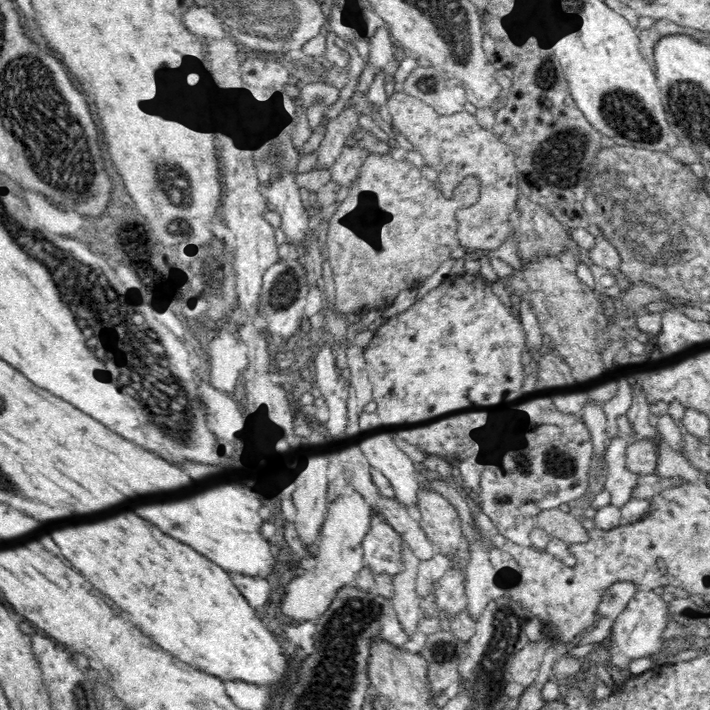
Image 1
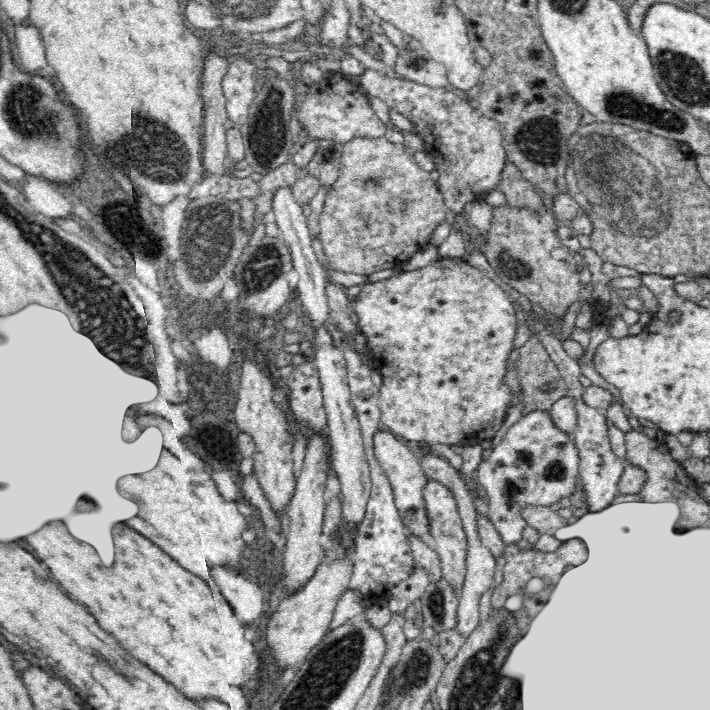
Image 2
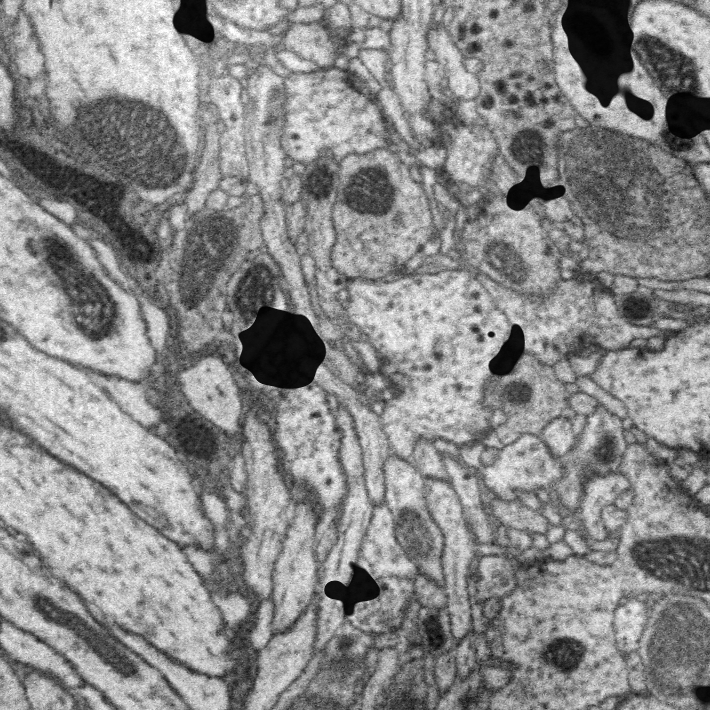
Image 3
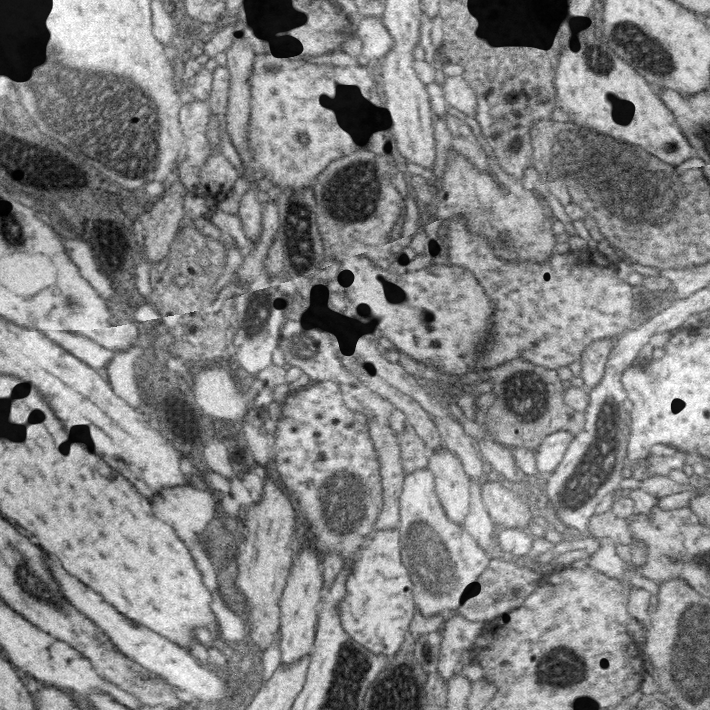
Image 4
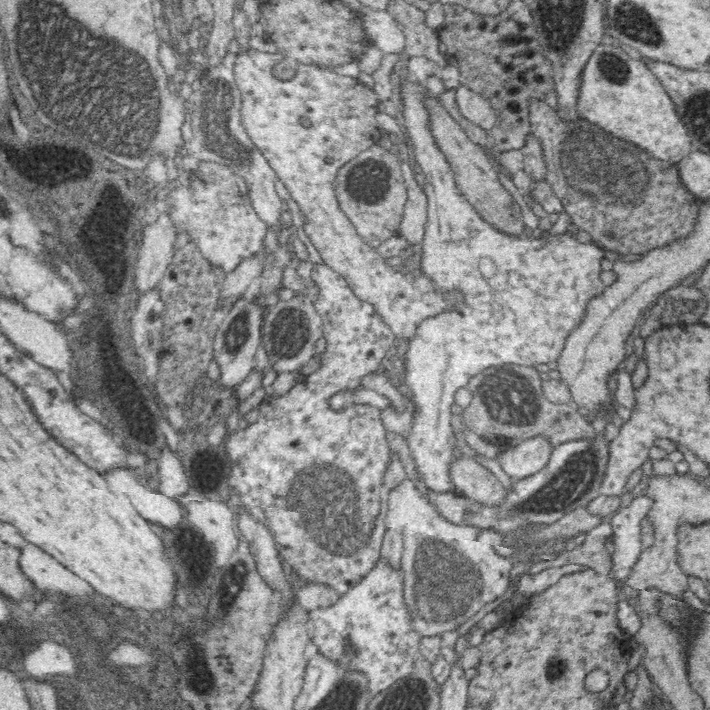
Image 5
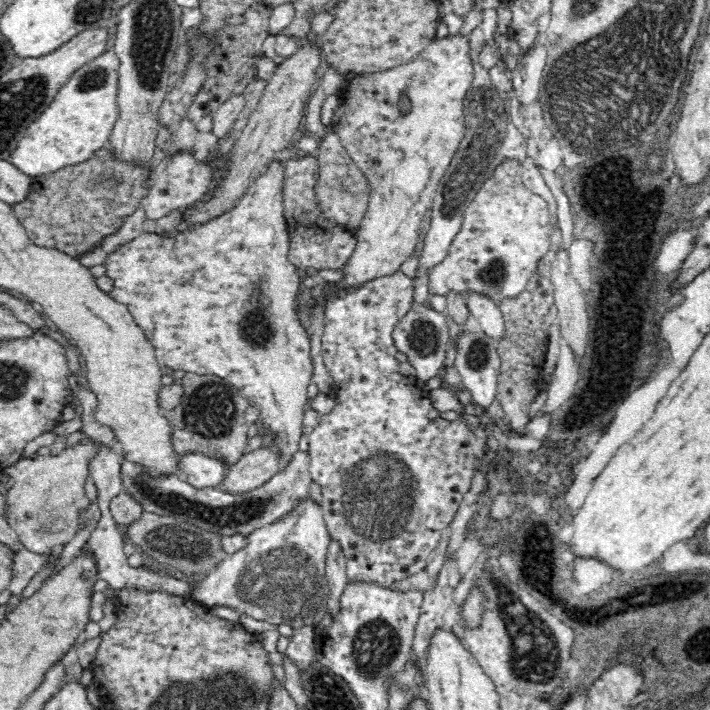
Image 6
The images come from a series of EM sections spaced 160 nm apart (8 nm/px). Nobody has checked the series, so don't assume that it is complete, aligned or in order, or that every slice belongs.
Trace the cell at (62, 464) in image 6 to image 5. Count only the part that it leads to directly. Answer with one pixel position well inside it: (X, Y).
(679, 500)

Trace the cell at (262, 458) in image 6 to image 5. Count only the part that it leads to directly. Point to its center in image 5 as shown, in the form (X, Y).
(470, 479)

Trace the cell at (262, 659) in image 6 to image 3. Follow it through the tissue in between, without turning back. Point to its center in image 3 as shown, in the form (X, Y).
(557, 628)

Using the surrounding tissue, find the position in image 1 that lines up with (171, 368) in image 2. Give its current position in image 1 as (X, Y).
(177, 409)

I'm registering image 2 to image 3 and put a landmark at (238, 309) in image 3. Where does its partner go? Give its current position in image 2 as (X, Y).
(237, 299)

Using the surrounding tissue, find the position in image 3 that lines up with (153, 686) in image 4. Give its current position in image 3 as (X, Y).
(138, 683)

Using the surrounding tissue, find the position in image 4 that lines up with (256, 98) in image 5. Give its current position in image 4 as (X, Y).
(246, 96)

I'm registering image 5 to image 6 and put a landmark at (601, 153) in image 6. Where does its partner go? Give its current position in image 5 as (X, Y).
(100, 142)

